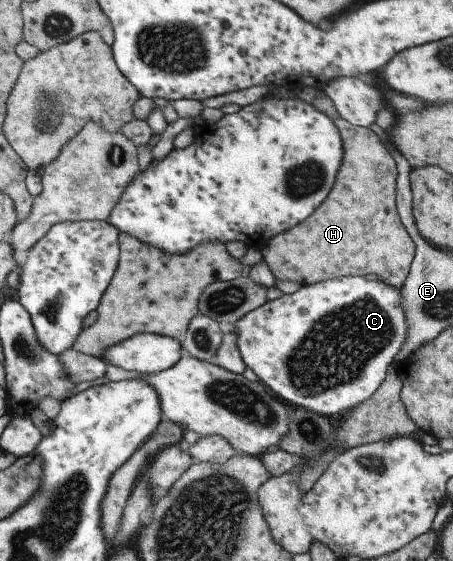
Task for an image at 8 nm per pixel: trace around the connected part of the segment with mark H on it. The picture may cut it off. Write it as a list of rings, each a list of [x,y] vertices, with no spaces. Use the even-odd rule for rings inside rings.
[[[323,89],[317,90],[322,92],[312,103],[337,123],[345,143],[345,161],[333,191],[323,204],[307,220],[274,236],[264,248],[265,259],[278,281],[296,281],[302,286],[307,286],[342,276],[369,276],[400,289],[409,272],[415,245],[394,209],[395,161],[386,151],[382,139],[372,129],[350,123],[340,115],[338,108],[334,107],[332,99],[323,92]]]

